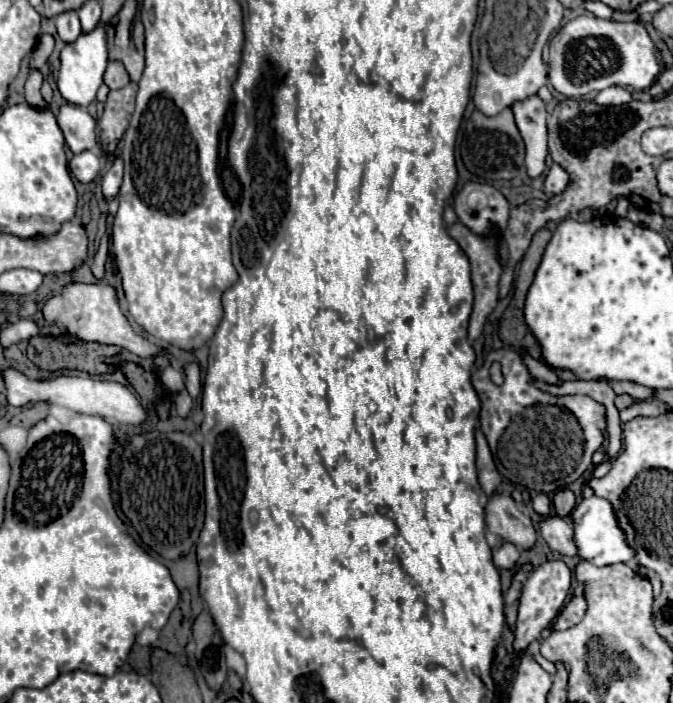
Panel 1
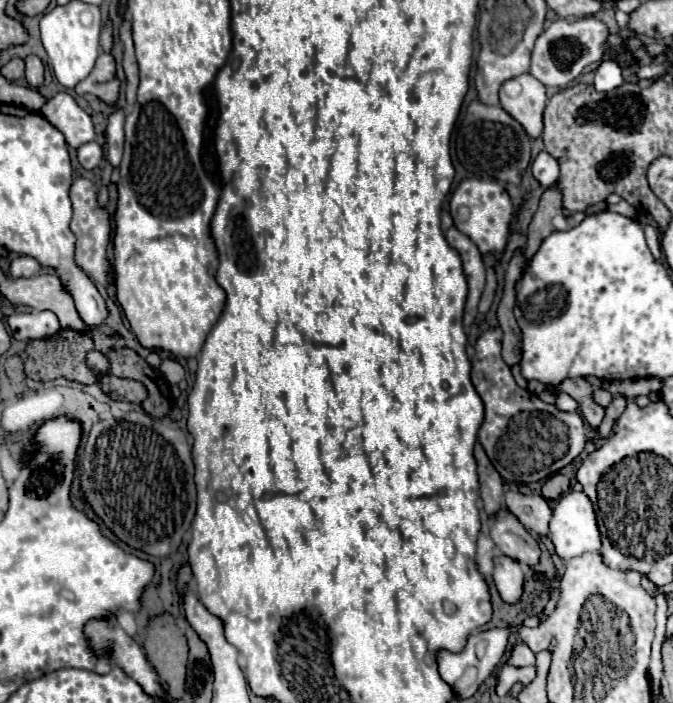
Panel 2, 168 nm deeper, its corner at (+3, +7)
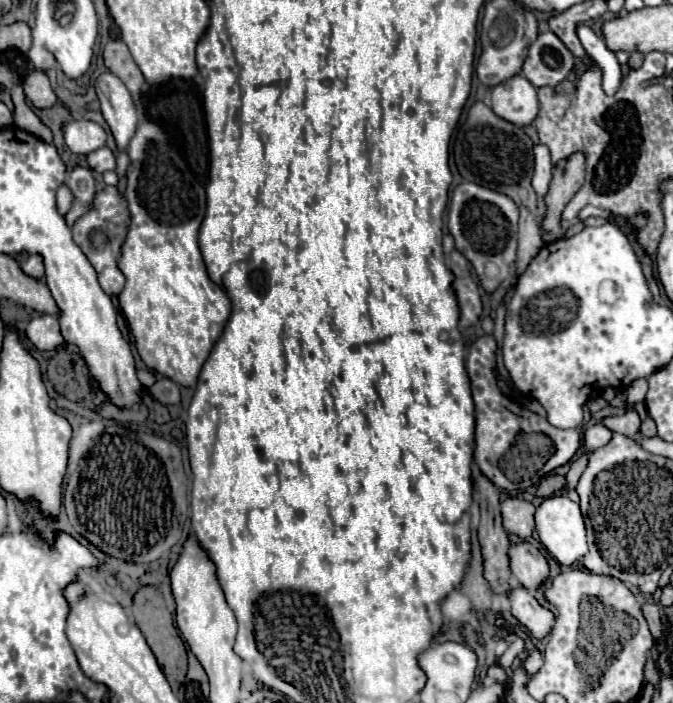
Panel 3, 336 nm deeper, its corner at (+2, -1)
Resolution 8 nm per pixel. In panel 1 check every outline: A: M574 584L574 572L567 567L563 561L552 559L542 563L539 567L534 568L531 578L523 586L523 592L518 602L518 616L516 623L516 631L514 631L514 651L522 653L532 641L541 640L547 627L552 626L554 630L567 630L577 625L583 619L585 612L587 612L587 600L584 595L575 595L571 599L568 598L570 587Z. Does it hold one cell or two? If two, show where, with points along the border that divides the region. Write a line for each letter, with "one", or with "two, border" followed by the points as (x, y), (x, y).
A: two, border (569, 599), (553, 620), (552, 625)

